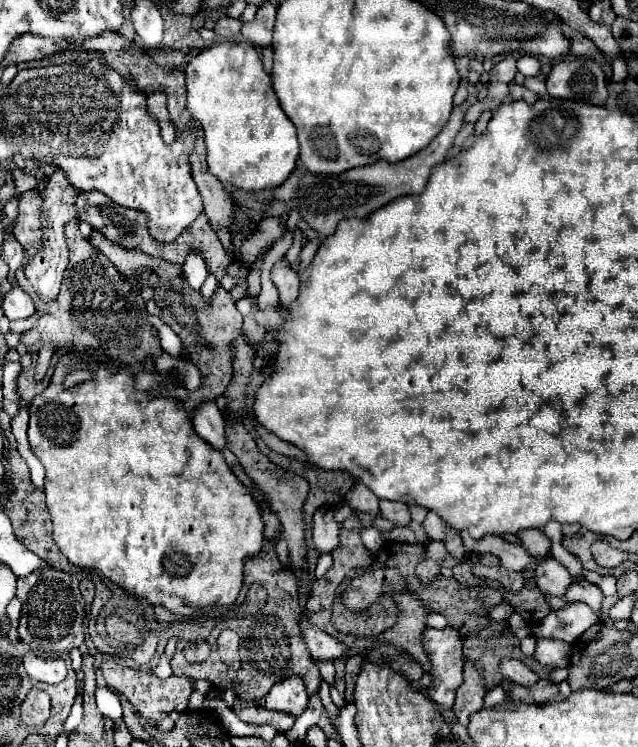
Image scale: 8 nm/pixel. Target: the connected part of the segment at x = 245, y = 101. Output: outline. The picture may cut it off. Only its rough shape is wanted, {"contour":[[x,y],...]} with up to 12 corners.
{"contour":[[218,43],[186,67],[210,173],[280,187],[296,127],[260,53]]}

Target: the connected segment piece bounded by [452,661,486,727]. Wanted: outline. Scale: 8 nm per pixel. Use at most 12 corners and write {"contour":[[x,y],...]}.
{"contour":[[464,663],[456,691],[454,717],[464,727],[482,709],[484,679],[480,667]]}

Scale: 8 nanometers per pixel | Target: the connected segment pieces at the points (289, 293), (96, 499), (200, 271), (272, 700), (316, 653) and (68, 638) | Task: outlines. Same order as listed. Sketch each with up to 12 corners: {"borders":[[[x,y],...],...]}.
{"borders":[[[286,257],[274,263],[272,281],[280,303],[298,297],[300,279]],[[58,361],[52,539],[140,601],[232,605],[252,493],[174,397]],[[190,251],[184,277],[196,291],[208,277],[204,257]],[[300,677],[276,683],[256,703],[298,717],[308,707]],[[300,627],[314,661],[338,661],[350,653],[336,637],[314,627]],[[80,575],[18,579],[20,641],[40,653],[84,643]]]}

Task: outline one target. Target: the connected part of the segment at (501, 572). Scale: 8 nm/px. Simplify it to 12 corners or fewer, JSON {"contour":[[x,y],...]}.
{"contour":[[474,565],[474,575],[520,591],[520,573],[506,567]]}

